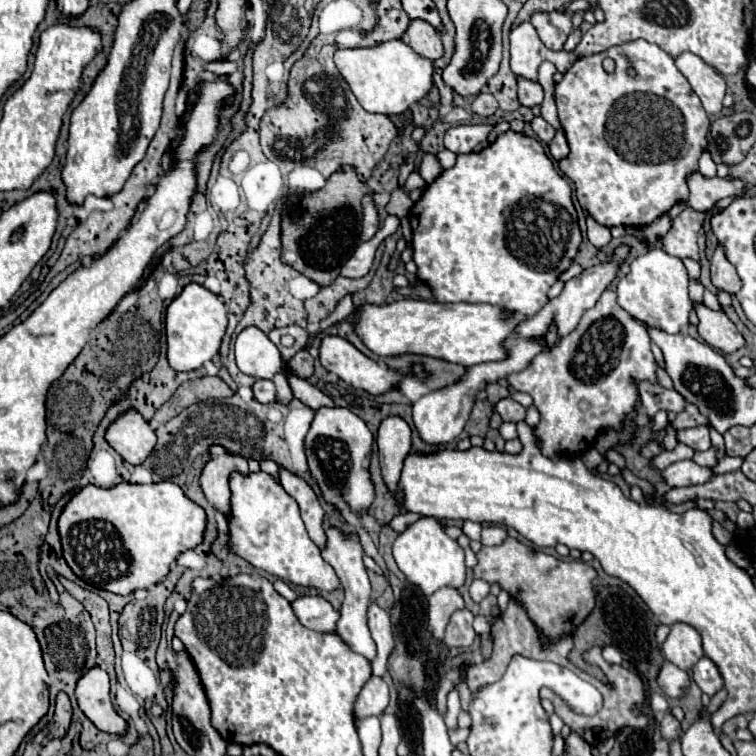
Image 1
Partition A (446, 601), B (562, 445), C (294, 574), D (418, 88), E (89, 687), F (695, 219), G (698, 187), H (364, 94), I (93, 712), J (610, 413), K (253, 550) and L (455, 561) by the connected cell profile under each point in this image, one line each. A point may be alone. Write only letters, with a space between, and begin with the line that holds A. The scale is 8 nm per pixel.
A
B J
C K
D H
E I
F
G
L

